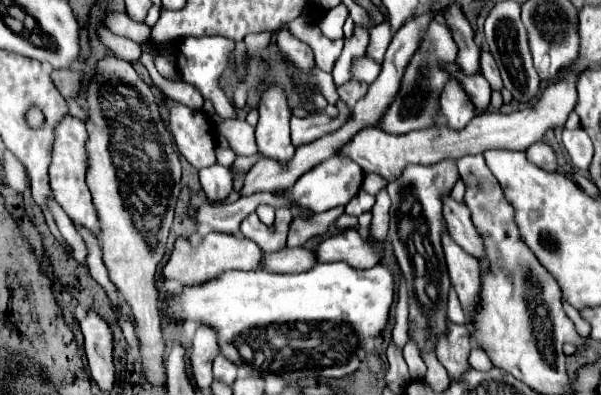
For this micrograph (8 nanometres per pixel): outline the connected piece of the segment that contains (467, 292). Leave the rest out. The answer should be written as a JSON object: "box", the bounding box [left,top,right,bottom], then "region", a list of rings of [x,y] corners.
{"box":[443,231,481,313],"region":[[[447,231],[443,233],[443,251],[445,251],[445,261],[451,277],[451,285],[455,287],[463,311],[473,313],[477,305],[477,295],[479,295],[479,283],[481,283],[481,271],[479,271],[479,261],[471,259],[467,251],[463,251],[449,235]]]}

